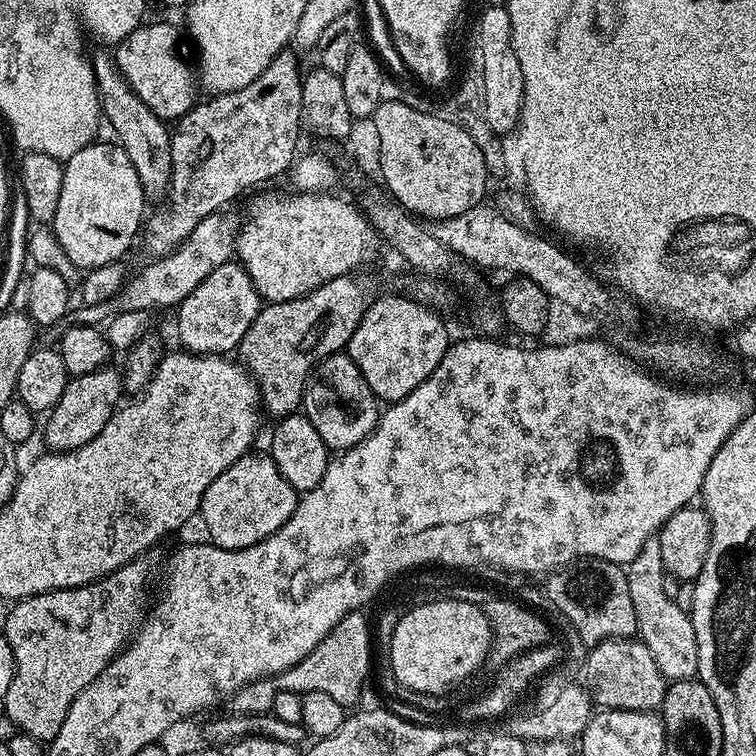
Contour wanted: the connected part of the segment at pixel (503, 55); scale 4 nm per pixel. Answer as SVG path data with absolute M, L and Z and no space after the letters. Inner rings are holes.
M507 7L488 8L476 24L476 40L480 43L480 68L478 76L484 85L486 98L486 122L502 138L507 132L515 133L520 122L520 111L524 105L524 79L522 66L518 66L518 54L514 54L510 14Z

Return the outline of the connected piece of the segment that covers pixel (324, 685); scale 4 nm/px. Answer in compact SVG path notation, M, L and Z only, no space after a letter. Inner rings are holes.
M363 611L351 612L302 662L298 662L290 670L280 673L275 679L256 680L253 684L247 684L242 690L238 690L230 701L231 711L242 716L262 716L272 711L272 699L280 690L311 690L317 688L322 694L330 694L334 702L351 706L360 696L364 688L364 679L368 676L368 667L372 664L372 638L373 629L370 620L364 617Z

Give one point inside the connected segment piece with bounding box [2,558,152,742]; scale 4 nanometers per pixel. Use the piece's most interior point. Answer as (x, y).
(61, 640)

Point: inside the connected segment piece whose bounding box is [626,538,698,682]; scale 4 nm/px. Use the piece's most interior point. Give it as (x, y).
(667, 631)

